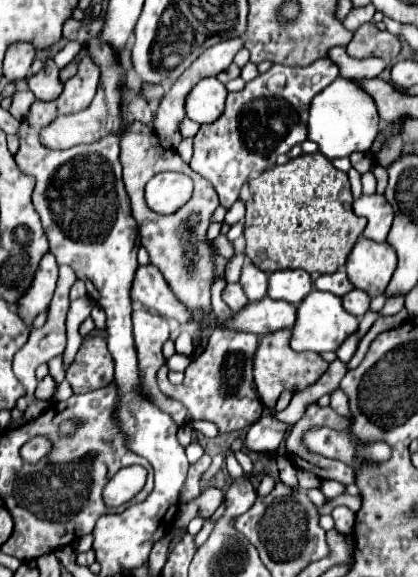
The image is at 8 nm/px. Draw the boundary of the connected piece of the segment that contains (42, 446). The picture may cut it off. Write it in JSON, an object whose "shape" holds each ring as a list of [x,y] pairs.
{"shape":[[[35,437],[21,447],[21,457],[29,463],[37,463],[41,457],[47,455],[49,449],[51,449],[51,443],[45,437]]]}

